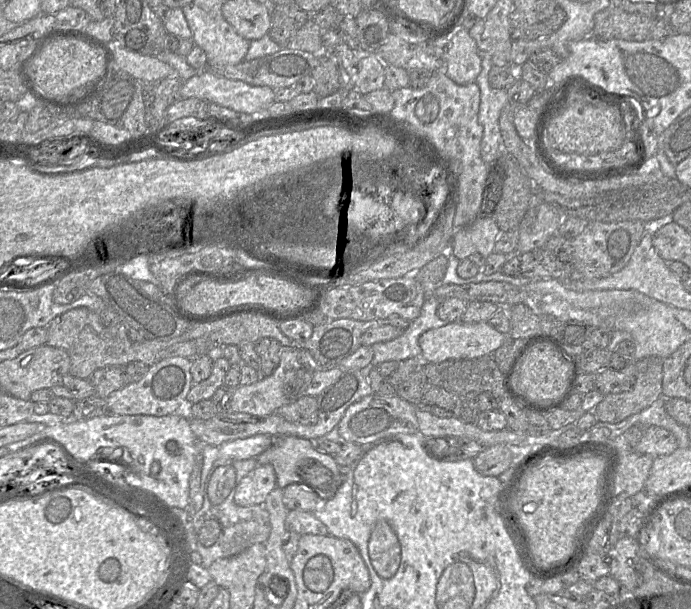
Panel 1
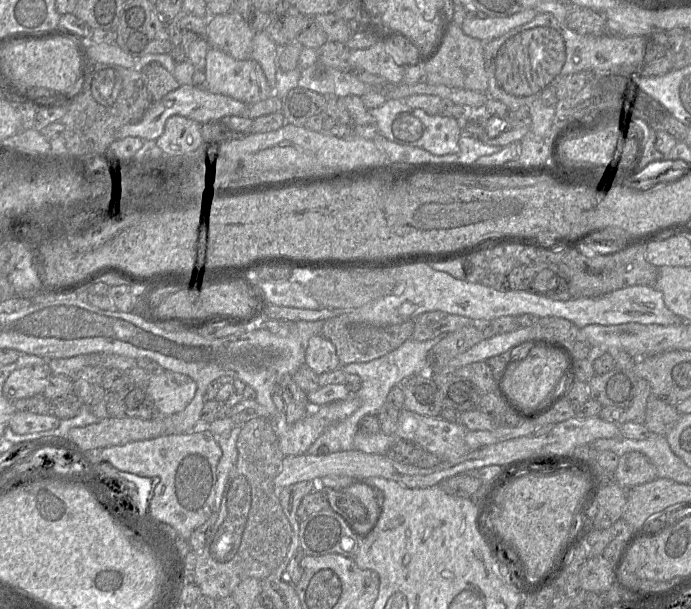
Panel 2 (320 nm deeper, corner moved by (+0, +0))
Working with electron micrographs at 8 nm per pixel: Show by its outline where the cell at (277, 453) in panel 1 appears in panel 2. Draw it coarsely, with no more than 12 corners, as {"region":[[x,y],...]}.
{"region":[[364,481],[324,490],[329,507],[362,536],[376,525],[383,492]]}

